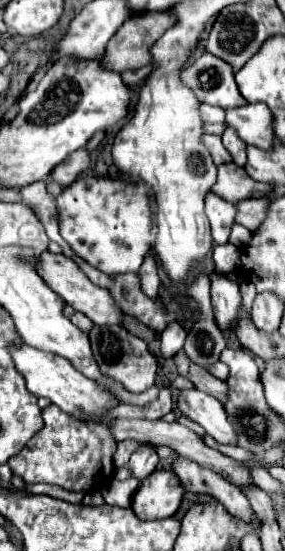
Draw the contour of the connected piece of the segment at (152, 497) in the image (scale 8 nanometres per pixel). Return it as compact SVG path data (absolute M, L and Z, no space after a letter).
M156 470L140 482L132 498L132 510L138 518L160 520L178 512L184 498L184 488L172 470Z

